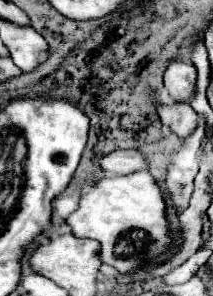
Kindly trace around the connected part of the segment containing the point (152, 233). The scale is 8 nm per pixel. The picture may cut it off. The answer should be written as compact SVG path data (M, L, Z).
M148 170L128 176L102 178L90 194L80 198L80 206L66 220L74 236L100 242L100 258L104 264L128 274L140 266L154 266L156 258L166 254L172 244L170 222L166 218L168 204Z

